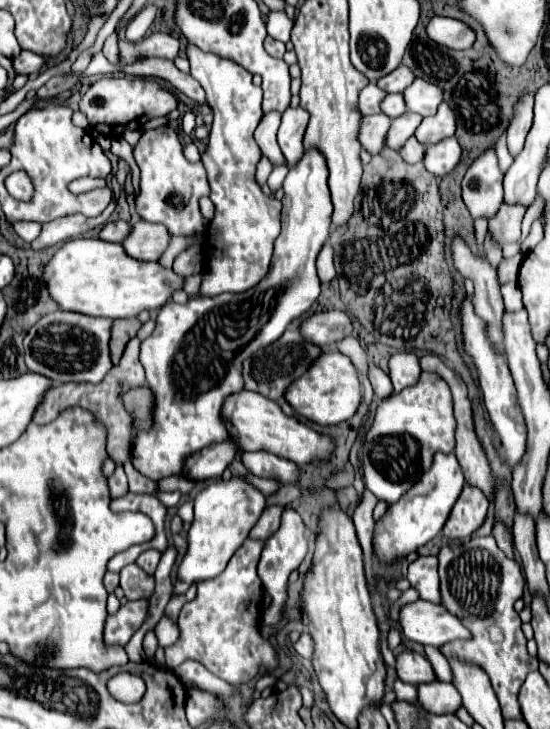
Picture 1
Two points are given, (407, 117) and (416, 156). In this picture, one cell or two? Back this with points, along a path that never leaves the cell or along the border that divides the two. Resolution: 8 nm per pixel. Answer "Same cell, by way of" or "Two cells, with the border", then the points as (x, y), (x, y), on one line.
Two cells, with the border (399, 151), (400, 148), (402, 148), (402, 146), (404, 146), (404, 144), (406, 143), (406, 140), (408, 140), (408, 138), (411, 138), (414, 135)

